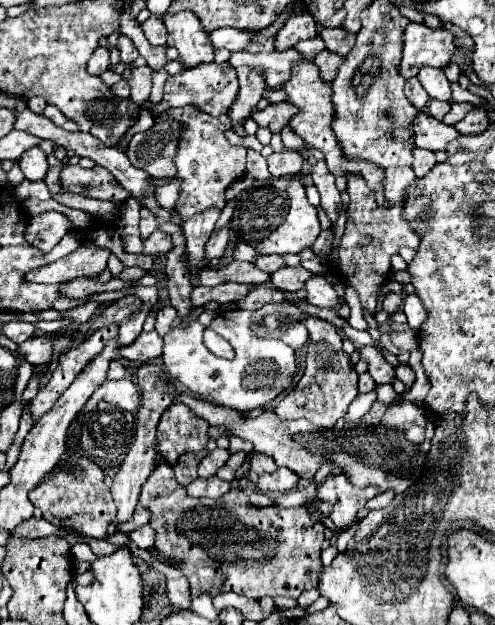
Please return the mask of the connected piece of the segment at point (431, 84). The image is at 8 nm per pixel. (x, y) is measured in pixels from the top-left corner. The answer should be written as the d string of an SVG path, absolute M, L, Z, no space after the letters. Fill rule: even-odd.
M425 66L425 68L421 68L421 72L417 74L417 78L419 78L419 82L423 84L423 88L427 90L427 94L429 94L431 98L451 100L449 80L447 80L447 76L443 74L443 70Z

